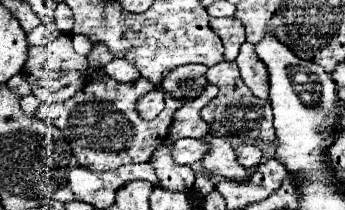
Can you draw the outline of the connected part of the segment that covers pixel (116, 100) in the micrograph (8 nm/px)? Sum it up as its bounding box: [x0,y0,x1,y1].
[36,76,180,172]

